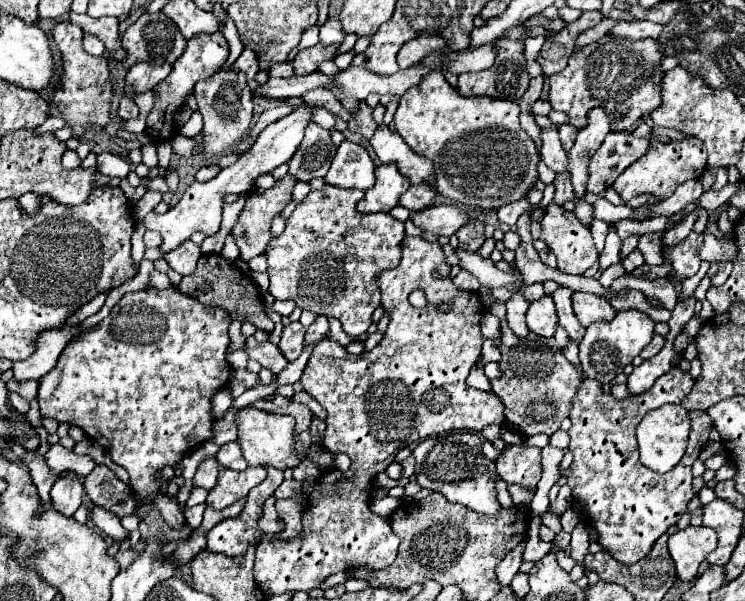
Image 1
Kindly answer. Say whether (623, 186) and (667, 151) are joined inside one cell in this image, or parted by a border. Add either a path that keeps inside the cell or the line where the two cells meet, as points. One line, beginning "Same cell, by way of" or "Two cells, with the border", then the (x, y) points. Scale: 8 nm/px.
Same cell, by way of (622, 181), (644, 175)

